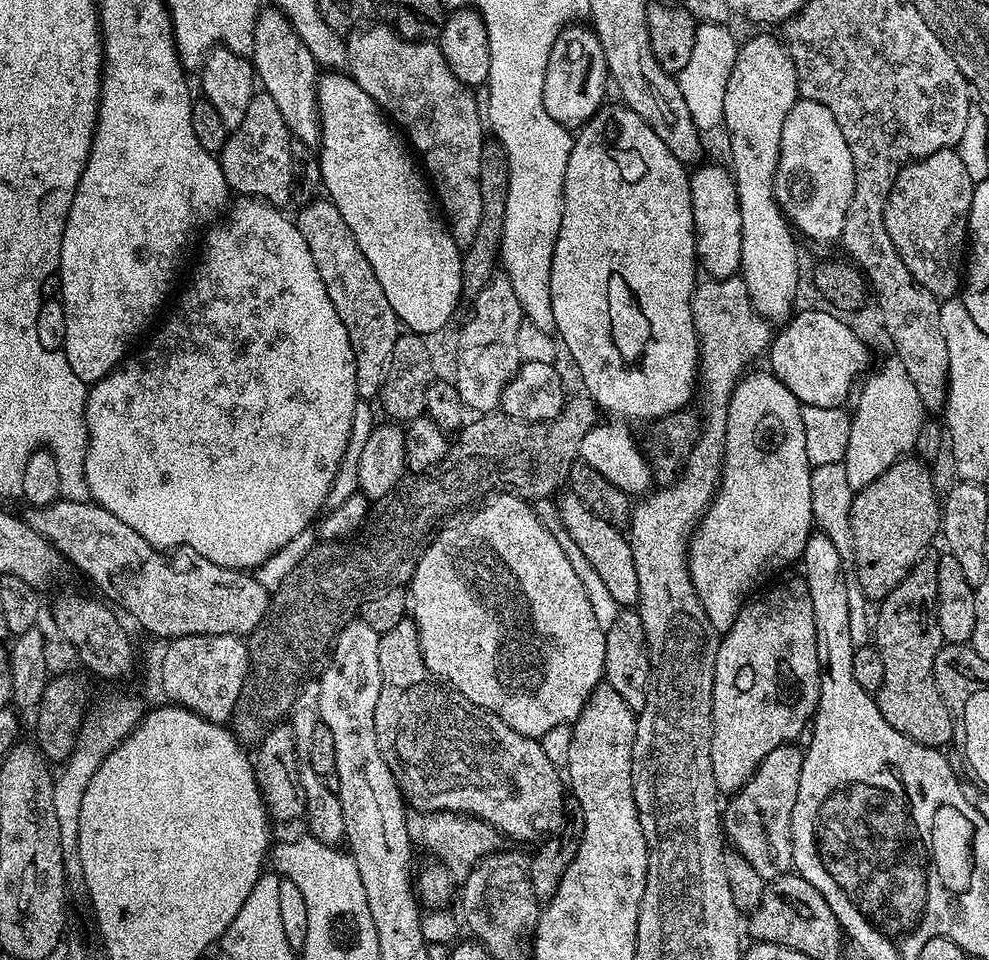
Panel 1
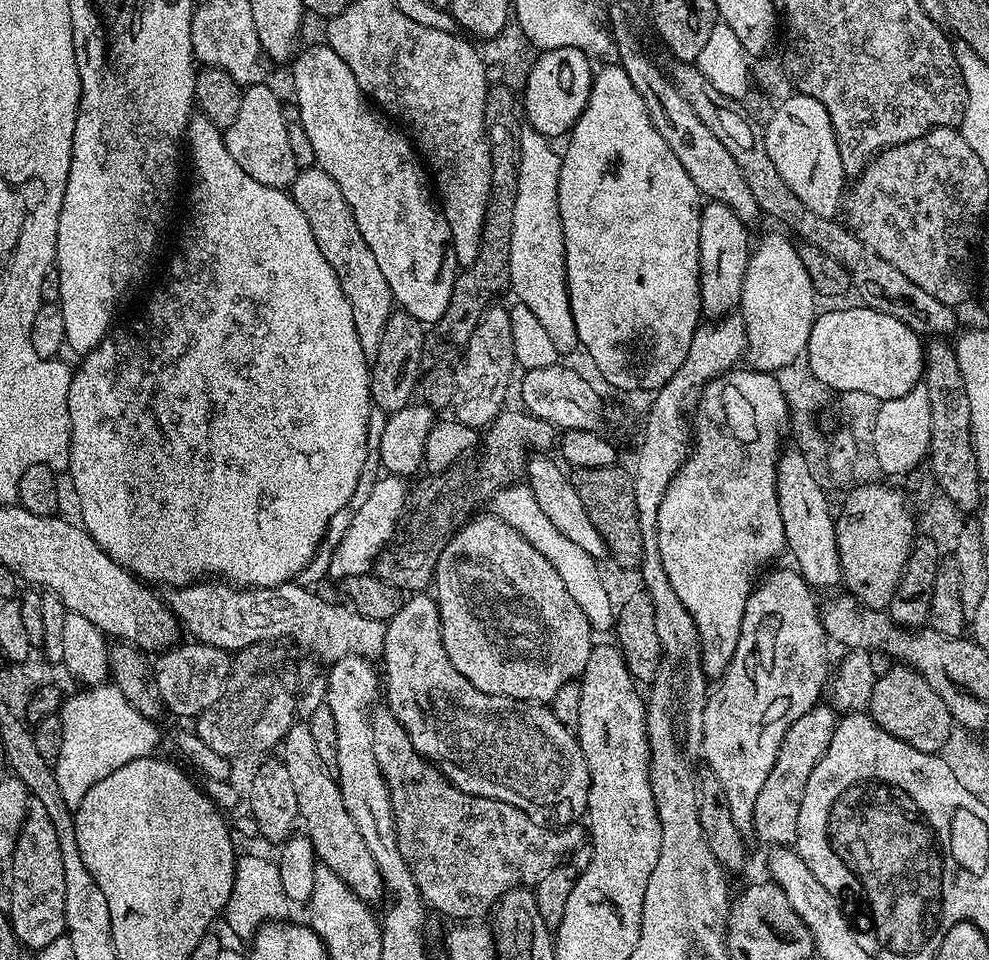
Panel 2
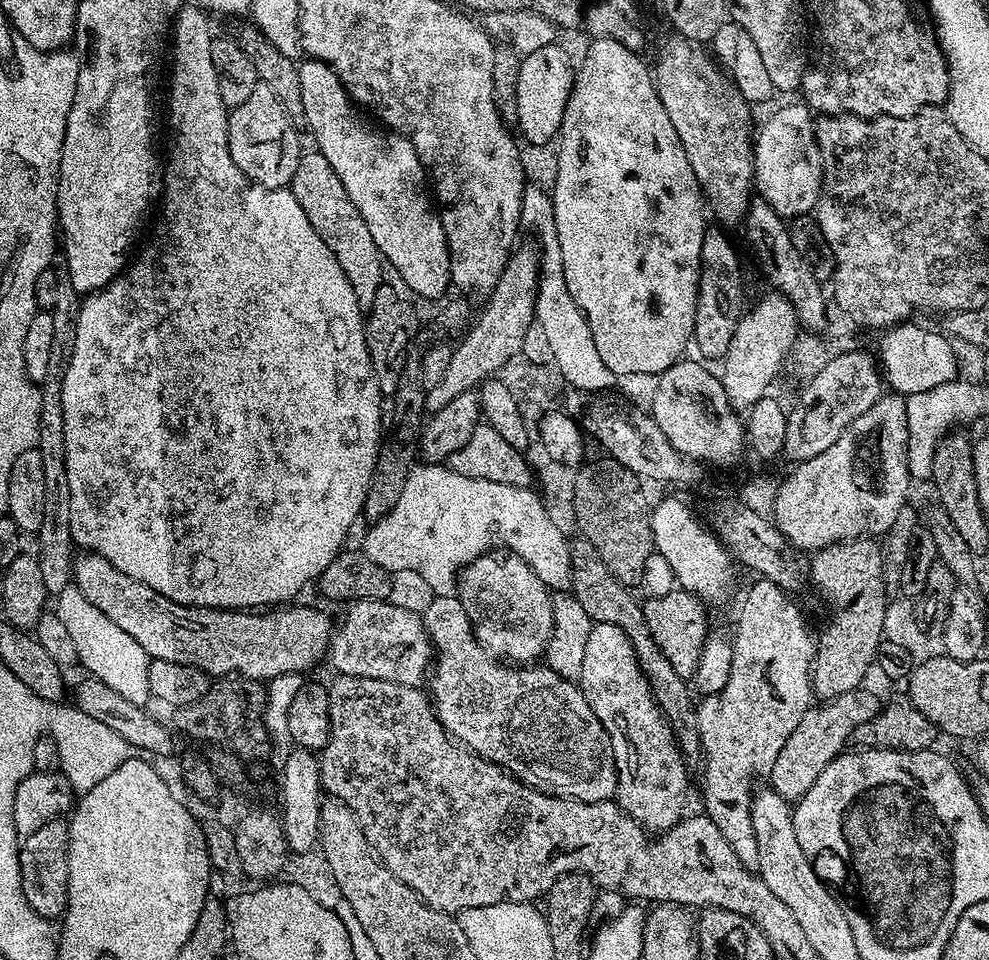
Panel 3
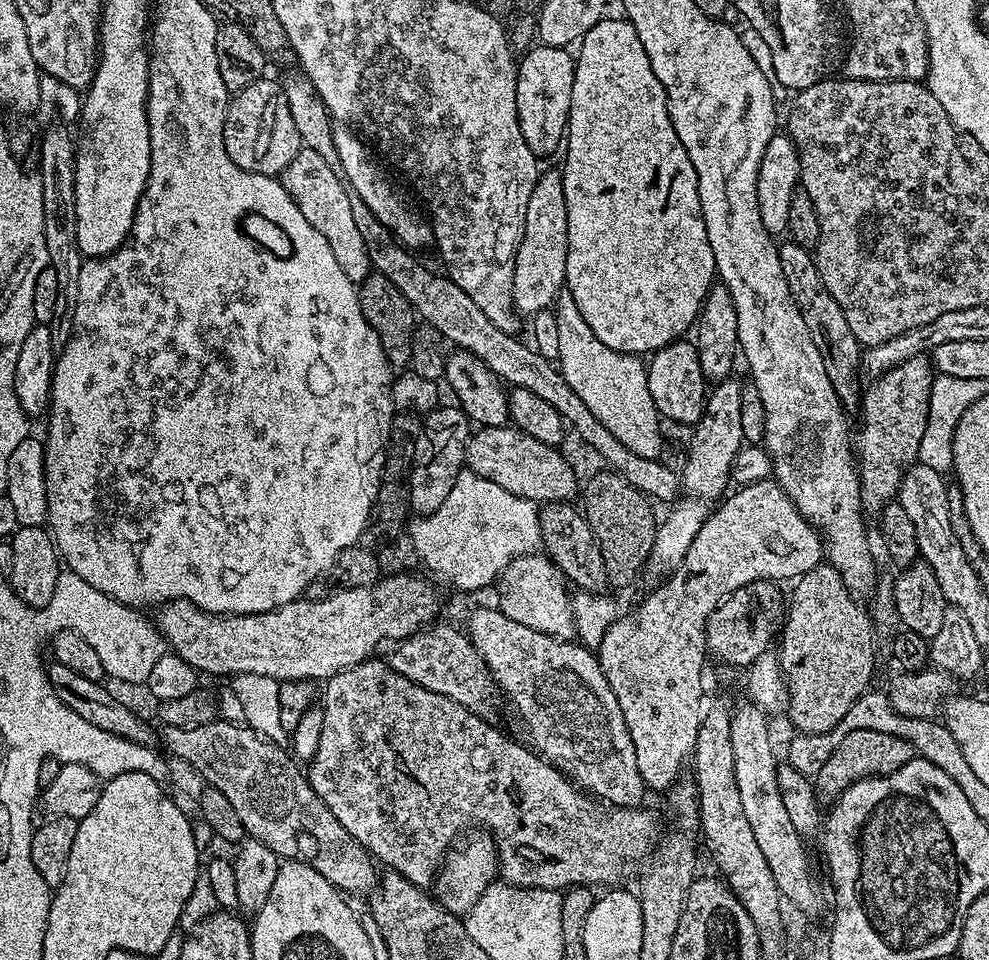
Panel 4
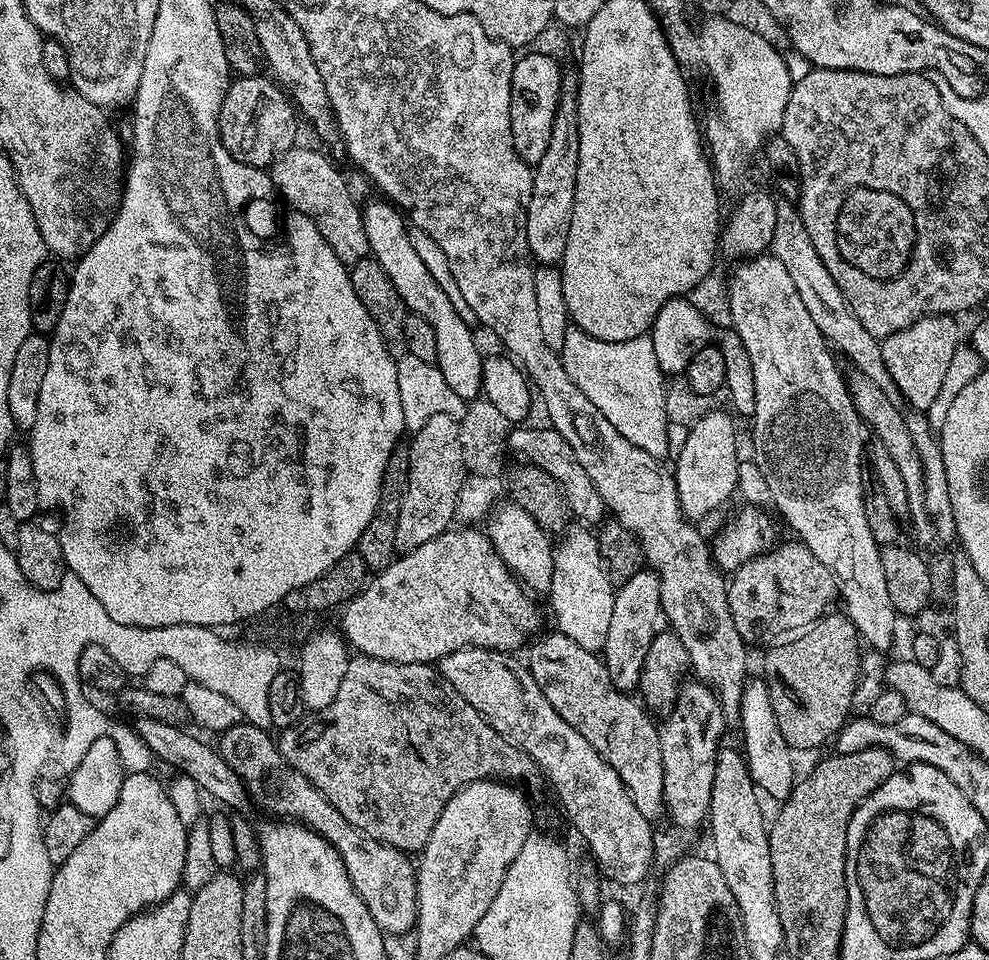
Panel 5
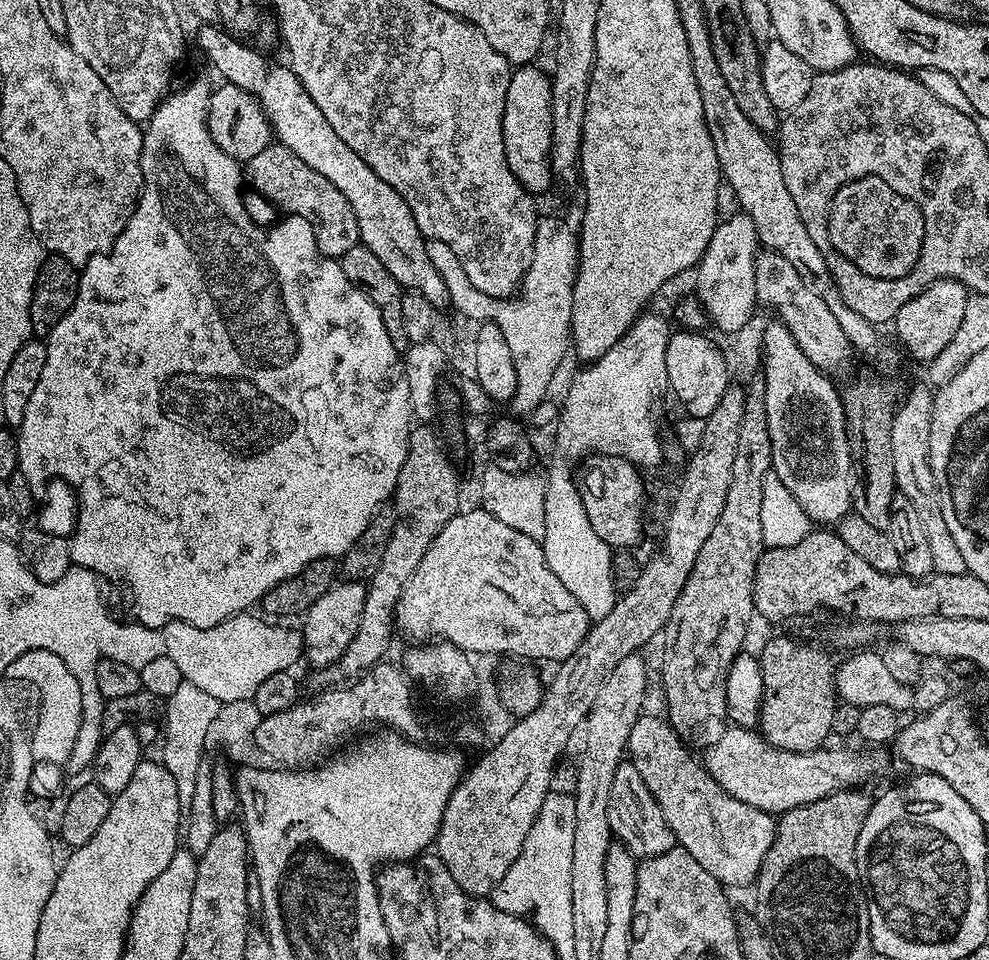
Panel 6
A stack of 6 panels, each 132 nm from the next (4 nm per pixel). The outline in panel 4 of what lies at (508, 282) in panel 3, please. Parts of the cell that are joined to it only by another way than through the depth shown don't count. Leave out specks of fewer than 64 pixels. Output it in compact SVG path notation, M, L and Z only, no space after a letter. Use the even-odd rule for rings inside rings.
M541 171L534 190L530 190L530 202L526 202L526 222L514 262L512 306L521 317L531 318L537 312L553 307L556 297L561 295L565 287L567 253L568 223L564 177L559 171Z

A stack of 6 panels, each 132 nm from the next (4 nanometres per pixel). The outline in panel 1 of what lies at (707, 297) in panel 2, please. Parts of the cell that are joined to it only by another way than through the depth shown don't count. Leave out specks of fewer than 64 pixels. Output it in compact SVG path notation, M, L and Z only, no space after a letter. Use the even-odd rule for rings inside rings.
M701 163L689 175L690 202L694 210L696 259L709 277L725 280L740 272L742 262L742 210L738 210L738 190L732 173L720 164Z

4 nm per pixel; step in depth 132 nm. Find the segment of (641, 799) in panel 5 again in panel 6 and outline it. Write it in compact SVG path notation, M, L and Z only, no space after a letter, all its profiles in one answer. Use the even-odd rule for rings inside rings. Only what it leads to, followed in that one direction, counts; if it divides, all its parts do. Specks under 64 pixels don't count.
M641 714L630 732L626 756L638 770L638 774L642 774L642 782L646 782L650 794L654 794L654 802L662 810L677 845L685 848L690 858L694 858L694 862L698 862L698 866L702 866L706 874L710 874L721 884L751 885L760 875L760 867L764 864L770 846L776 840L777 817L746 802L738 802L738 798L726 794L726 790L722 790L722 786L714 782L703 763L688 753L684 744L685 741L677 735L663 715Z

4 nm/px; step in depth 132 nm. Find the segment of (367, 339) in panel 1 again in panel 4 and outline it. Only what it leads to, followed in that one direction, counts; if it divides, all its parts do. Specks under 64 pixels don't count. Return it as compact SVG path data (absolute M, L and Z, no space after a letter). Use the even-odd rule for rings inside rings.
M301 147L294 162L286 166L278 179L286 194L290 194L294 206L302 210L306 222L310 222L310 226L314 226L314 230L326 238L326 243L330 245L338 267L346 273L346 278L358 286L373 270L370 254L366 254L366 242L362 242L362 233L354 223L354 214L350 211L350 189L347 183L341 176L334 174L334 170L330 170L330 165L319 154L314 154L314 150L305 147Z

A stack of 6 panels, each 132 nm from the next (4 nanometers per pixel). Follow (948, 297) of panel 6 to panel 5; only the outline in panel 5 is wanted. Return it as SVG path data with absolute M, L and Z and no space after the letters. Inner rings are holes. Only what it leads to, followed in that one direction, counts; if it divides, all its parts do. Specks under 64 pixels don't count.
M952 314L924 316L918 322L906 326L906 330L890 334L882 342L886 370L890 370L890 378L896 383L897 393L901 397L904 395L916 407L913 409L927 410L934 398L938 398L938 390L942 390L946 369L962 346L960 328L956 325L956 320L957 317Z

